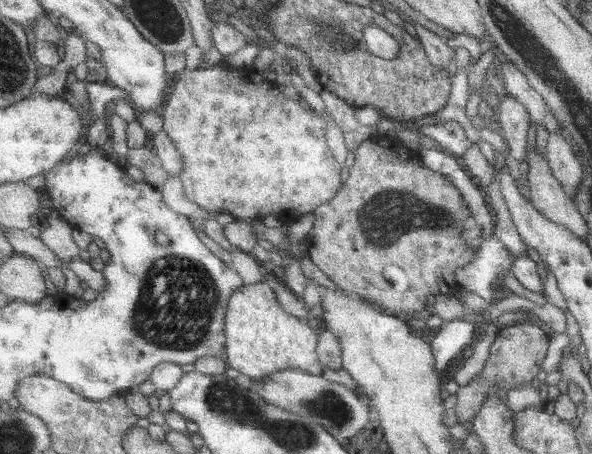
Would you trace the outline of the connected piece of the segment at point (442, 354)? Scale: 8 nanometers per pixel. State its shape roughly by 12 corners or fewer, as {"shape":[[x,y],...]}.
{"shape":[[446,321],[432,342],[444,374],[472,344],[474,323]]}

